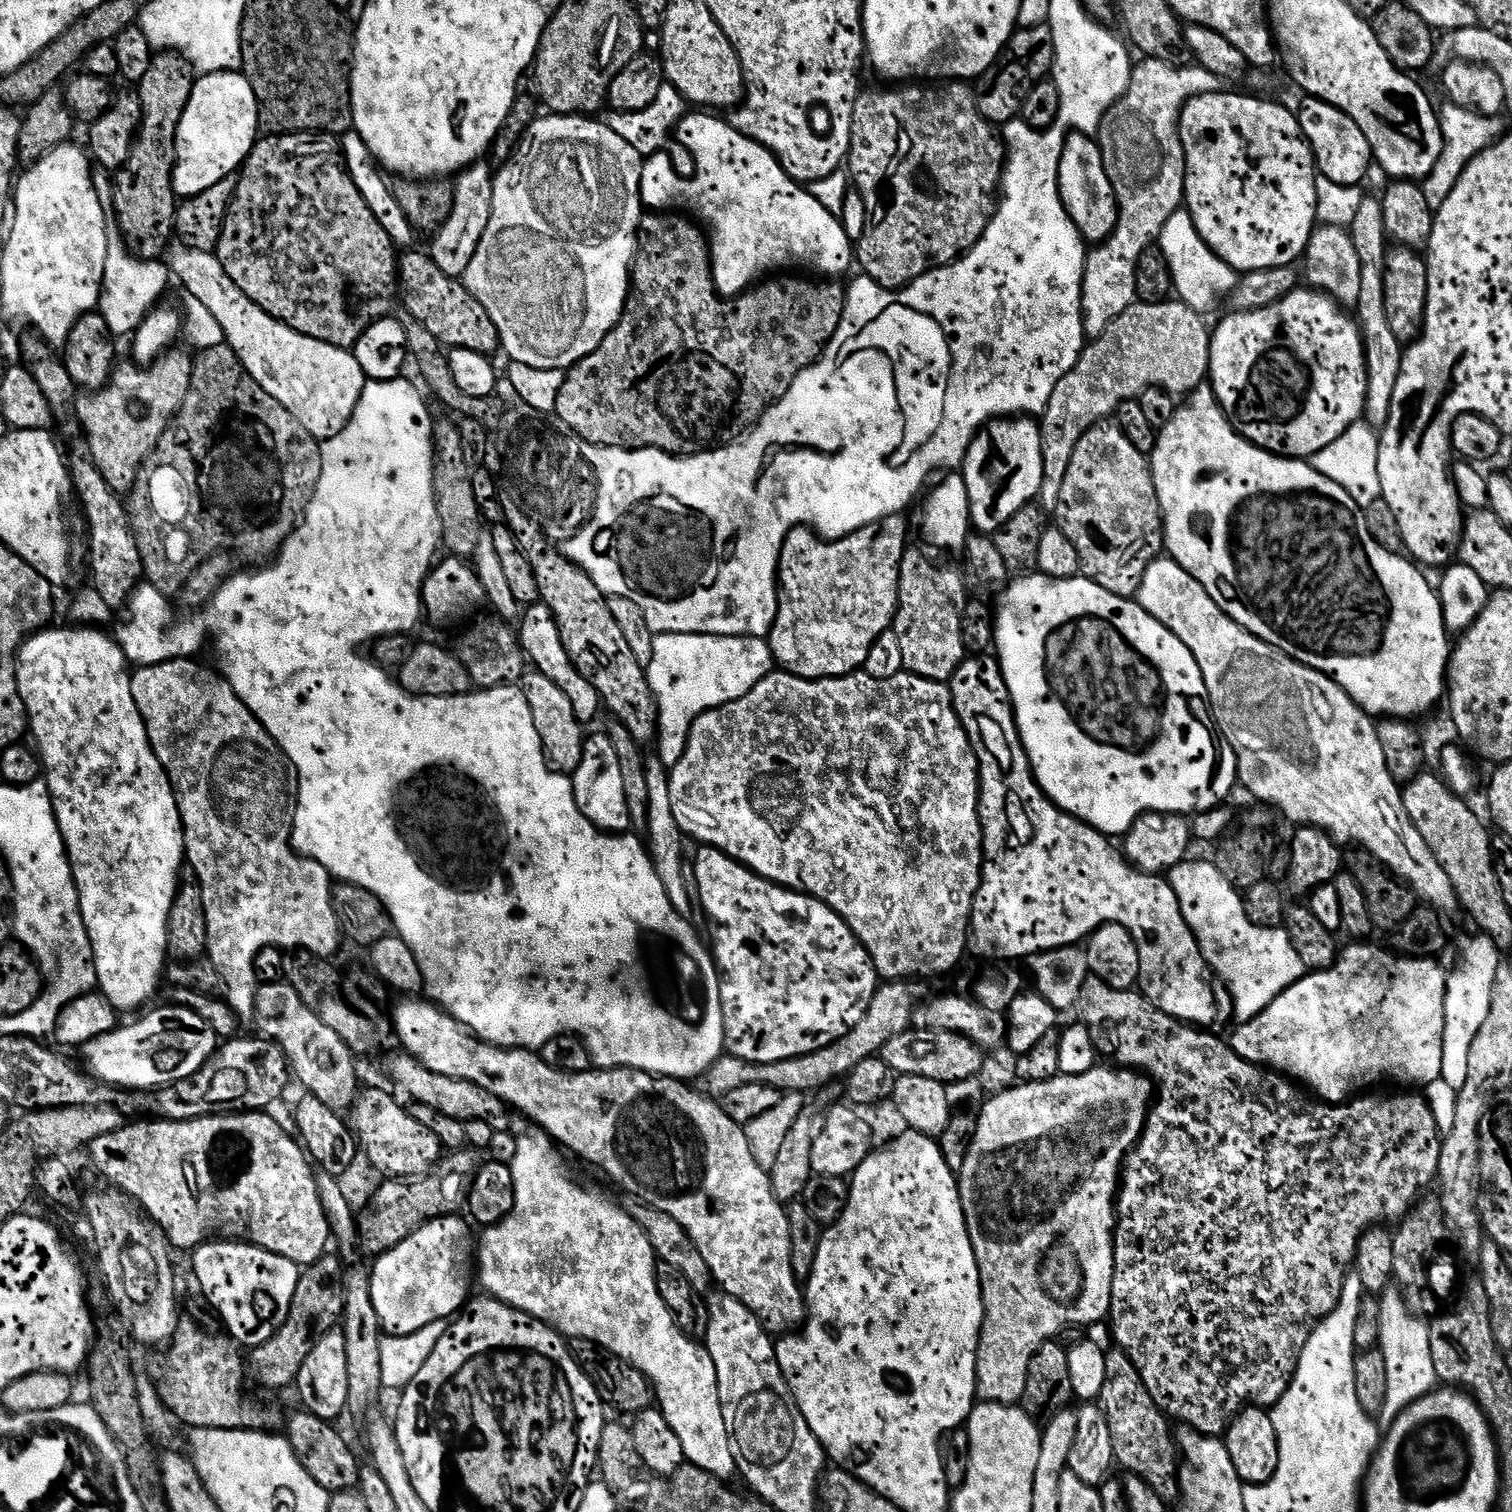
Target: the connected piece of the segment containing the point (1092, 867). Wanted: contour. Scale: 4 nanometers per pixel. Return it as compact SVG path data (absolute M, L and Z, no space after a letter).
M976 654L965 659L960 669L954 673L950 681L952 690L952 705L956 707L958 718L970 738L972 748L980 763L980 825L984 831L984 873L980 879L980 889L974 898L972 907L972 923L970 925L970 944L980 956L988 960L1020 960L1037 956L1040 952L1049 952L1055 948L1070 948L1087 941L1093 932L1099 930L1104 924L1117 924L1122 926L1134 938L1138 946L1138 958L1140 959L1140 979L1138 981L1139 991L1148 999L1149 1004L1157 1004L1162 1011L1176 1020L1183 1020L1193 1026L1212 1026L1220 1016L1220 996L1216 993L1218 989L1214 973L1204 960L1202 950L1186 922L1182 918L1182 910L1178 906L1178 898L1174 890L1168 884L1163 875L1151 872L1141 872L1139 868L1132 867L1128 863L1123 851L1116 848L1115 843L1110 842L1104 833L1084 824L1076 817L1064 812L1056 804L1048 799L1048 795L1040 788L1036 781L1036 775L1032 772L1032 764L1028 761L1028 755L1024 744L1020 740L1020 731L1016 725L1016 714L1012 710L1012 701L1008 699L1008 687L1004 681L1004 674L1000 669L1000 661L988 654Z

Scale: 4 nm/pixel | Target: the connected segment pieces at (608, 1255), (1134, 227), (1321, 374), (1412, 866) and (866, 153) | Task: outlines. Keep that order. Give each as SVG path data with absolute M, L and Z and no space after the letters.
M543 1130L531 1131L526 1133L525 1136L517 1138L516 1160L511 1161L512 1173L514 1174L514 1192L516 1194L514 1210L502 1222L485 1227L483 1229L484 1237L481 1240L479 1237L478 1240L478 1276L480 1272L480 1284L484 1287L483 1291L492 1299L500 1300L511 1308L517 1308L520 1312L530 1314L536 1320L548 1325L548 1327L555 1328L557 1332L565 1337L577 1336L577 1341L589 1340L594 1342L598 1346L605 1348L610 1354L624 1360L630 1366L642 1370L642 1374L646 1374L646 1378L652 1383L654 1400L661 1414L666 1418L666 1422L670 1422L670 1428L674 1430L674 1434L678 1434L678 1438L682 1442L685 1461L693 1464L695 1468L706 1470L708 1474L714 1474L719 1480L731 1481L733 1479L731 1476L735 1477L737 1471L734 1454L730 1446L730 1438L728 1437L726 1418L722 1418L722 1402L718 1394L718 1370L714 1366L714 1358L710 1358L707 1347L703 1343L693 1340L691 1336L681 1330L676 1325L676 1319L670 1314L666 1302L662 1302L662 1294L656 1281L658 1257L655 1250L650 1246L650 1238L646 1238L642 1226L638 1226L638 1222L634 1222L634 1218L628 1213L627 1207L621 1206L619 1208L610 1197L603 1196L602 1193L595 1192L592 1188L583 1188L572 1177L567 1162L560 1157L562 1155L561 1149L557 1147L547 1132Z
M1141 59L1139 63L1133 67L1130 86L1126 90L1126 94L1113 106L1104 116L1103 123L1100 124L1098 133L1098 143L1102 150L1102 162L1106 166L1106 174L1110 178L1110 182L1114 186L1114 194L1118 202L1118 210L1120 217L1116 223L1116 228L1112 232L1112 237L1104 241L1102 244L1095 245L1087 253L1084 262L1084 282L1082 284L1082 310L1084 311L1084 334L1089 341L1097 340L1101 334L1110 326L1110 322L1114 322L1125 312L1132 304L1137 303L1136 298L1136 271L1138 270L1138 258L1142 258L1142 254L1147 248L1153 247L1159 241L1160 237L1165 235L1169 224L1173 223L1176 211L1181 211L1184 204L1184 179L1186 178L1186 158L1184 157L1184 147L1182 146L1182 138L1180 137L1180 111L1184 109L1184 105L1192 100L1195 96L1201 96L1207 92L1219 92L1222 88L1222 81L1218 74L1210 74L1210 70L1199 66L1181 66L1178 64L1167 64L1161 60Z
M1300 286L1274 306L1266 306L1262 310L1253 312L1233 311L1231 315L1226 317L1217 328L1211 329L1212 345L1210 346L1208 380L1220 405L1224 407L1224 413L1232 421L1236 431L1241 436L1245 436L1251 444L1265 448L1267 452L1272 452L1276 456L1311 458L1314 454L1318 454L1318 450L1326 450L1326 446L1330 446L1330 442L1334 442L1334 438L1342 438L1342 434L1346 434L1346 430L1350 430L1350 426L1363 417L1366 406L1366 390L1368 389L1364 337L1360 334L1359 323L1331 296L1326 296L1308 286Z
M1171 558L1156 560L1146 570L1138 603L1194 654L1206 700L1208 696L1212 703L1211 719L1235 759L1239 783L1242 788L1244 784L1256 802L1279 815L1281 812L1293 826L1319 828L1340 846L1359 845L1363 851L1374 854L1393 876L1403 880L1427 907L1441 914L1457 911L1456 891L1450 878L1446 878L1446 870L1438 866L1438 858L1430 854L1430 846L1426 846L1422 834L1410 822L1401 785L1386 770L1377 721L1357 706L1338 682L1238 626L1206 594L1204 587Z
M940 82L935 86L884 86L881 92L868 92L868 90L861 91L854 106L853 114L853 132L852 141L849 144L848 156L846 159L846 168L850 173L851 179L854 181L855 191L862 194L862 198L866 202L866 210L868 211L868 225L864 231L864 237L858 242L858 264L861 264L863 275L871 278L875 284L880 284L884 288L891 288L899 290L907 288L909 284L914 283L918 278L922 278L927 272L933 271L937 268L944 268L948 264L953 264L954 261L965 256L967 252L973 248L976 243L984 237L986 226L991 222L992 215L996 212L996 205L998 203L998 193L1002 188L1002 181L1004 178L1004 161L1006 159L1006 145L1002 139L1001 133L998 131L997 125L991 124L983 114L978 110L976 105L976 93L967 83L964 82Z

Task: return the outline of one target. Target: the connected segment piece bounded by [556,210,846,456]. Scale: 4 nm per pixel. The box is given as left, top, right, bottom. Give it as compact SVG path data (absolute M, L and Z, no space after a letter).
M656 210L651 214L645 214L640 218L640 234L638 237L638 247L636 249L636 258L632 261L632 279L630 281L630 295L628 303L624 306L624 312L620 315L620 321L616 324L616 329L609 334L602 342L602 346L598 346L598 350L594 350L594 354L590 354L586 358L582 358L574 366L576 372L573 372L569 378L569 384L563 387L563 395L560 397L560 403L556 407L563 412L565 420L572 424L573 428L580 429L583 433L583 438L586 441L602 446L603 448L656 448L659 452L669 452L672 456L697 456L699 452L712 452L715 448L727 448L729 444L735 444L737 440L741 439L749 430L756 427L756 423L760 420L761 416L777 404L783 396L790 390L790 386L794 386L794 378L798 378L798 374L802 374L802 370L806 370L810 365L816 363L820 359L820 355L828 349L828 344L834 338L834 334L838 330L838 326L842 322L842 314L844 313L844 298L846 295L845 285L840 282L833 282L831 279L824 278L815 284L812 280L799 280L796 274L788 274L785 280L776 280L780 278L768 278L763 282L757 283L755 287L746 292L741 292L739 296L725 298L720 295L720 291L716 288L716 283L712 280L712 253L710 251L710 240L707 235L691 219L685 218L680 214L665 214L663 211Z

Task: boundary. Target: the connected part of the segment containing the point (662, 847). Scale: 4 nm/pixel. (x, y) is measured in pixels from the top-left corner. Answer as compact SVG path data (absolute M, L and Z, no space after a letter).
M656 754L649 755L645 759L644 769L646 770L646 788L650 790L646 825L648 854L652 858L652 865L658 874L658 878L662 878L662 886L666 886L666 894L672 905L678 910L681 917L689 919L690 914L696 908L690 889L689 873L688 876L684 873L684 843L686 843L686 837L678 826L678 822L674 819L674 806L670 806L670 782L668 781L670 770Z

